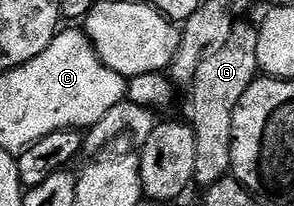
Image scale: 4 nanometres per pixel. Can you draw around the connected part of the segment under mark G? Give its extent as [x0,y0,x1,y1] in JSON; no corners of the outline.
[191,23,258,188]

